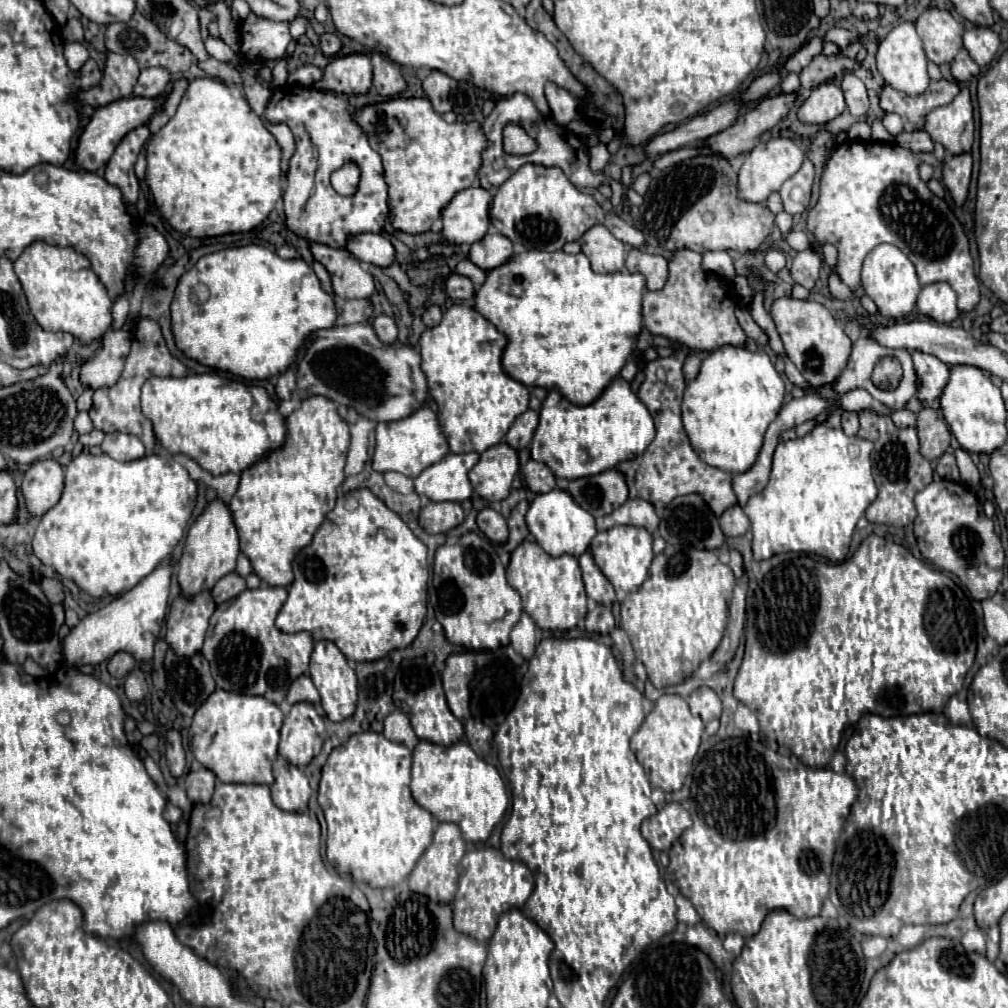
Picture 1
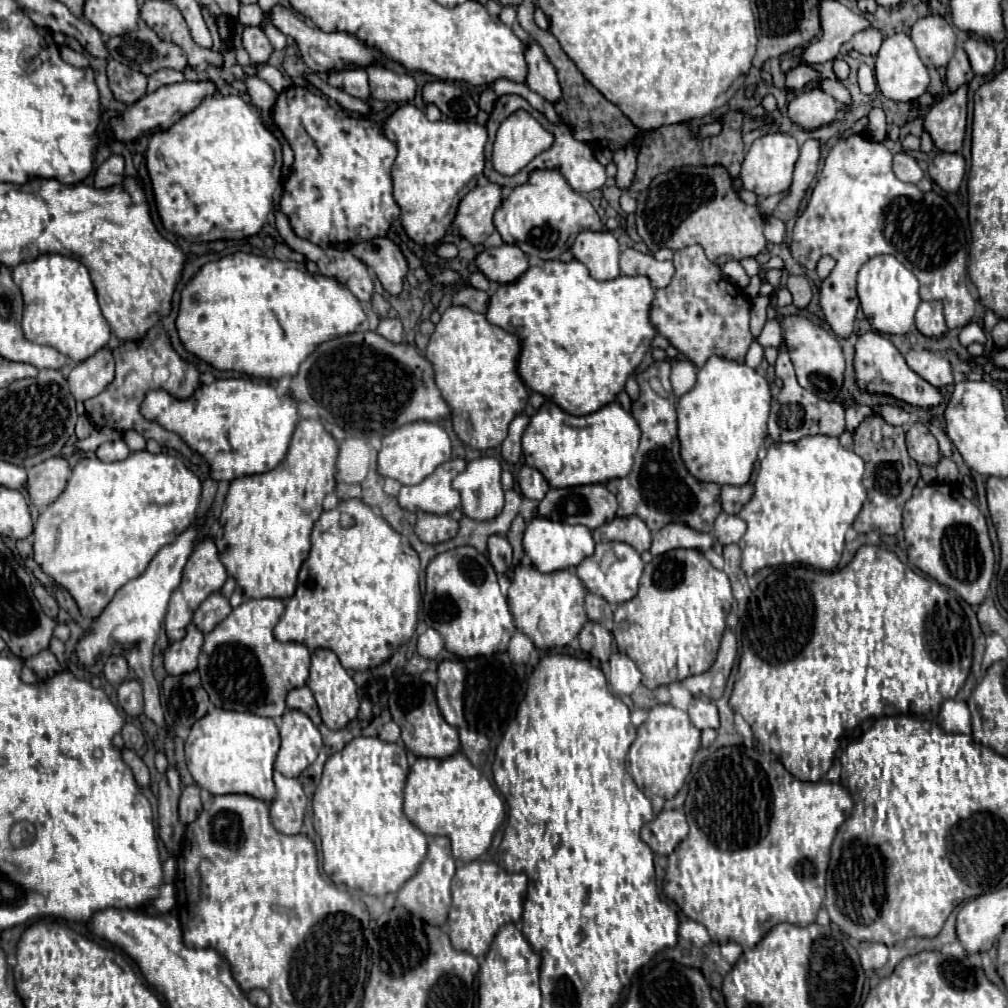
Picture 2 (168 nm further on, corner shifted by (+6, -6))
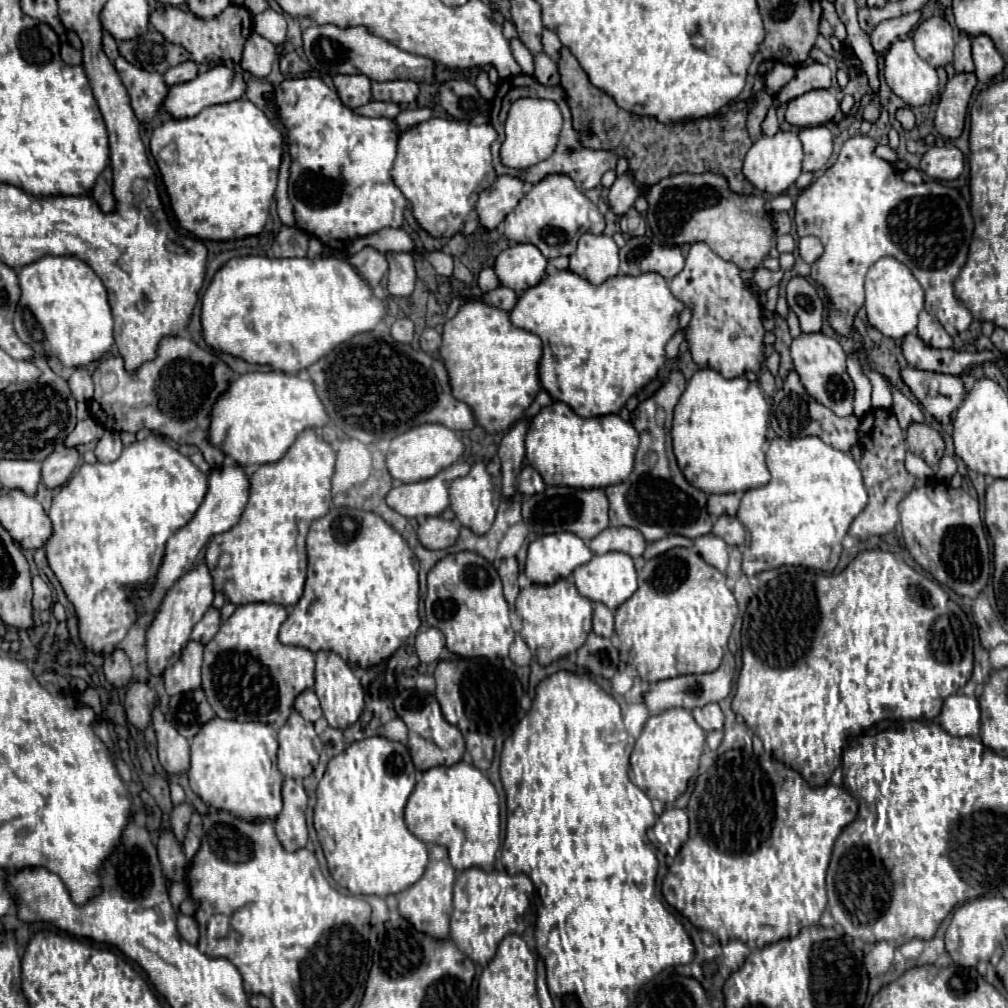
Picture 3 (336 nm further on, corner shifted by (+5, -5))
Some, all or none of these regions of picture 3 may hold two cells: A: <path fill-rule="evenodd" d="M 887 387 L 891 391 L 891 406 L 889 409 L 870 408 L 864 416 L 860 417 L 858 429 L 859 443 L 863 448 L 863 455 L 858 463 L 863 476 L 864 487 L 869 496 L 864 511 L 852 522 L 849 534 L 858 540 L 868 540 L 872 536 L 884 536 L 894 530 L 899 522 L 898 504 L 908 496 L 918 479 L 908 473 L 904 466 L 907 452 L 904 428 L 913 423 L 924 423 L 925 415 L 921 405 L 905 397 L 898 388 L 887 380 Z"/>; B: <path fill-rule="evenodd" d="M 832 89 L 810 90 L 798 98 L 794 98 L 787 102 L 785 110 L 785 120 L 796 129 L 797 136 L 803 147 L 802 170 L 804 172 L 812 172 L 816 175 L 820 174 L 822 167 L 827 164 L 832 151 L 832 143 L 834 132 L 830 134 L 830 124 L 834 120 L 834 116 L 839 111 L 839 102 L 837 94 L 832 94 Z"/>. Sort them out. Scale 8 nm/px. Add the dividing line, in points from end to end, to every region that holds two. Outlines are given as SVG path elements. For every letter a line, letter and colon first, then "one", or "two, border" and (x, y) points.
A: two, border (889, 408), (898, 425), (903, 430)
B: two, border (827, 125), (812, 125), (796, 130)

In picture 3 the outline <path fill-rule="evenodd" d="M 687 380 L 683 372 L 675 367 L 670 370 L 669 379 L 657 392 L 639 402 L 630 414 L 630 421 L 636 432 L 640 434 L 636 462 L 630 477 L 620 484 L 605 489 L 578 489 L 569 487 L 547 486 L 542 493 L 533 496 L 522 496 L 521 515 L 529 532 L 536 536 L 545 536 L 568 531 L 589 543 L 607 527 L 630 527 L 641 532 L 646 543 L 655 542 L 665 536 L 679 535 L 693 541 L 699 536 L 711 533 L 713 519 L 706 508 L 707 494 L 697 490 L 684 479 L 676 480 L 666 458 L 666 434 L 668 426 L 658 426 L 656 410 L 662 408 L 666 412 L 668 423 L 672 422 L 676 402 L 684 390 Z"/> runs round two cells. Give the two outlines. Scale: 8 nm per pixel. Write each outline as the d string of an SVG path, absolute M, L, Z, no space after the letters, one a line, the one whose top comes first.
M675 367L670 370L669 379L657 392L639 402L630 414L630 421L636 432L640 434L638 449L636 449L636 462L630 477L620 484L614 484L604 489L609 502L609 527L630 527L641 532L646 543L655 542L665 536L679 535L693 541L699 536L711 533L713 519L708 515L706 508L707 494L697 490L684 479L676 480L666 458L666 434L668 426L658 426L656 410L662 408L666 412L668 423L672 422L676 402L684 390L687 380L683 372Z
M547 486L542 493L522 496L521 515L529 532L538 537L568 531L589 543L609 527L609 502L604 489Z

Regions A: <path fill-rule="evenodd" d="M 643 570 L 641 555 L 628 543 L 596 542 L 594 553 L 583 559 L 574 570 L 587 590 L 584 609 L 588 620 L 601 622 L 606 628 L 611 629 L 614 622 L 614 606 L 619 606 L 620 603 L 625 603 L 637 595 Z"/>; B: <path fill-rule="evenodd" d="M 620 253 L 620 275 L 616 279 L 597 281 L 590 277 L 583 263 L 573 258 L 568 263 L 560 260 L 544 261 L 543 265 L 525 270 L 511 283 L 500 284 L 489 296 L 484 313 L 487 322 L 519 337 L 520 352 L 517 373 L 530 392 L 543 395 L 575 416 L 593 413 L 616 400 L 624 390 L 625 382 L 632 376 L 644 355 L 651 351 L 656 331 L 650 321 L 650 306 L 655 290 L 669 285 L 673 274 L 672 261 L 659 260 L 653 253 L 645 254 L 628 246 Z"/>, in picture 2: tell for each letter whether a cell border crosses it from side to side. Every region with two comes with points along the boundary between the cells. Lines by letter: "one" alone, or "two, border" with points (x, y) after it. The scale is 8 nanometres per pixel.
A: two, border (587, 591), (603, 596), (613, 606)
B: two, border (620, 274), (643, 275), (656, 289)

